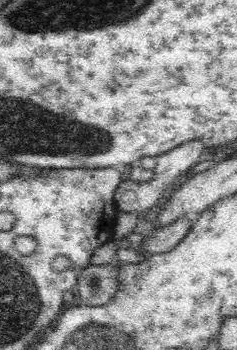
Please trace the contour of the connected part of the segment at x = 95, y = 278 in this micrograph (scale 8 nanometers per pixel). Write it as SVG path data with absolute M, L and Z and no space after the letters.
M114 260L98 266L88 264L77 279L78 295L82 306L101 306L110 303L120 289L118 267L122 263Z

